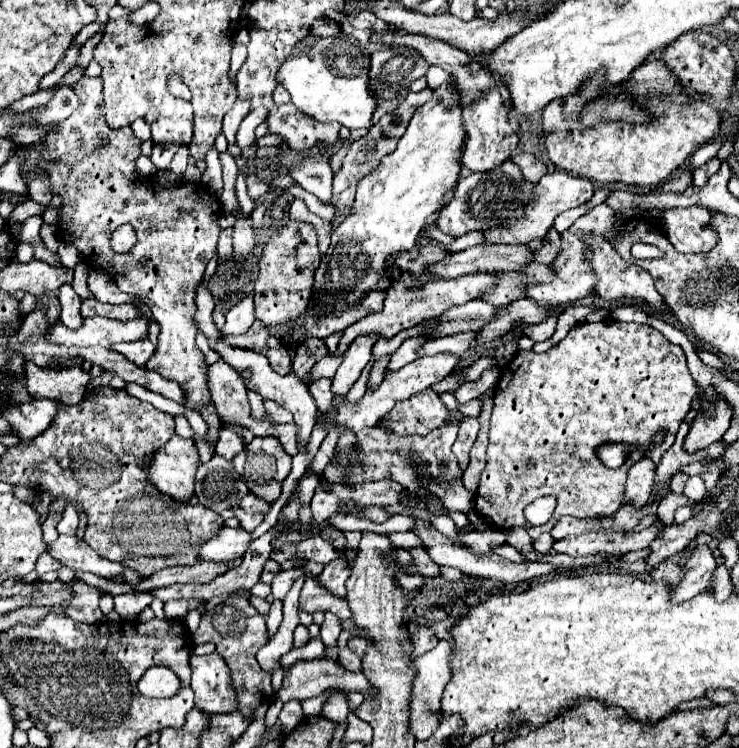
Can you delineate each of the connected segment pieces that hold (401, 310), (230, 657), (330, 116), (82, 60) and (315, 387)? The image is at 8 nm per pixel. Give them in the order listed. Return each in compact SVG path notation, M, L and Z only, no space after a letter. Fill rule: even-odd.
M474 272L474 274L466 274L466 276L458 276L458 278L440 278L440 280L422 276L418 288L408 288L404 282L392 280L386 290L384 308L380 312L372 312L372 314L364 316L362 320L350 324L342 332L342 338L340 338L340 344L338 344L338 350L334 352L334 356L344 356L344 352L350 348L350 344L360 334L376 334L380 338L392 338L400 330L412 328L412 326L420 324L422 320L436 318L452 306L466 304L468 300L478 298L482 292L490 292L490 288L494 288L494 284L498 284L498 278L496 278L496 274L490 274L490 272Z
M228 596L222 604L206 610L200 620L200 626L194 632L196 644L212 642L216 646L216 652L228 664L232 686L236 692L238 712L242 712L250 722L256 718L264 718L274 696L270 672L262 670L260 664L256 662L256 652L266 644L266 640L268 636L264 616L250 604L248 598L232 598L232 596Z
M346 34L320 38L300 54L290 54L280 64L278 84L290 94L290 102L318 122L338 122L350 130L370 128L374 98L368 92L370 56L358 50L358 40Z
M106 24L100 28L100 32L98 32L94 38L90 38L90 40L82 46L82 50L80 50L80 58L78 58L78 64L76 64L78 68L84 68L84 66L90 64L90 60L92 60L92 56L94 56L94 48L96 48L96 44L102 40L104 28L106 28Z
M322 378L310 386L310 394L314 396L314 402L318 404L318 410L326 412L332 406L332 390L330 390L330 380Z

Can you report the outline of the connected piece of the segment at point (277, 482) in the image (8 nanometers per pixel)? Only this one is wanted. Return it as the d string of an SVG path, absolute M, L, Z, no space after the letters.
M254 438L234 460L234 470L238 472L238 476L246 482L248 490L266 500L268 504L274 504L278 500L278 496L282 494L282 482L284 478L290 474L292 468L292 456L284 452L282 444L276 438Z

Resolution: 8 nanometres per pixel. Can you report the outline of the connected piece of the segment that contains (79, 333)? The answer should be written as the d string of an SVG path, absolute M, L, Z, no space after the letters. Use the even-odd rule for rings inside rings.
M84 318L80 328L66 328L64 324L54 324L46 332L46 340L52 344L64 344L64 346L104 346L110 348L118 342L136 342L142 340L148 332L148 322L144 318L138 320L110 320L110 318Z

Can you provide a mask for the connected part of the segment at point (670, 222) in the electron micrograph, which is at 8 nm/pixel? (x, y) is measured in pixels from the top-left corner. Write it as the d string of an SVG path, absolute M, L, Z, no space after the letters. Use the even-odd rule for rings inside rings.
M690 206L688 210L668 210L664 214L666 236L678 252L710 252L718 244L718 234L710 226L710 210Z

